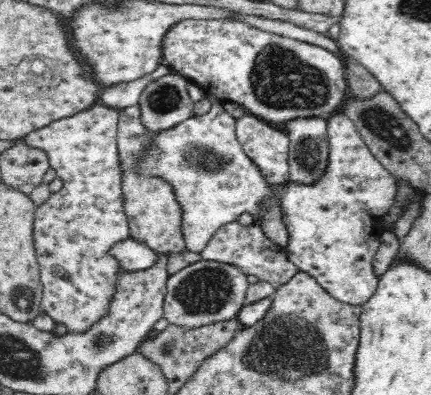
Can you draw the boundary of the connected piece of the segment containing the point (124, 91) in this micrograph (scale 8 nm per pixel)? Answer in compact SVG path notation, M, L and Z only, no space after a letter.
M159 65L159 68L157 68L155 72L151 72L149 76L143 76L143 78L135 82L117 84L117 86L109 86L107 89L102 89L100 92L101 102L119 111L127 107L137 106L138 98L140 97L141 91L145 88L145 85L150 80L155 80L167 73L169 73L167 67L165 67L165 65Z

